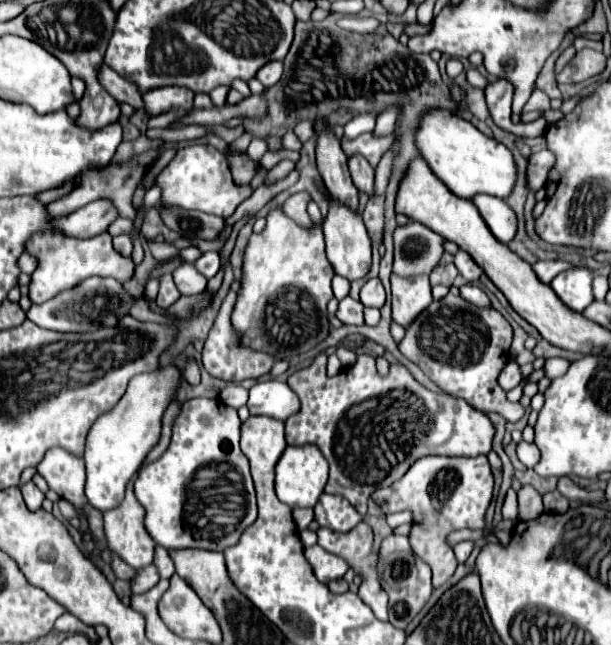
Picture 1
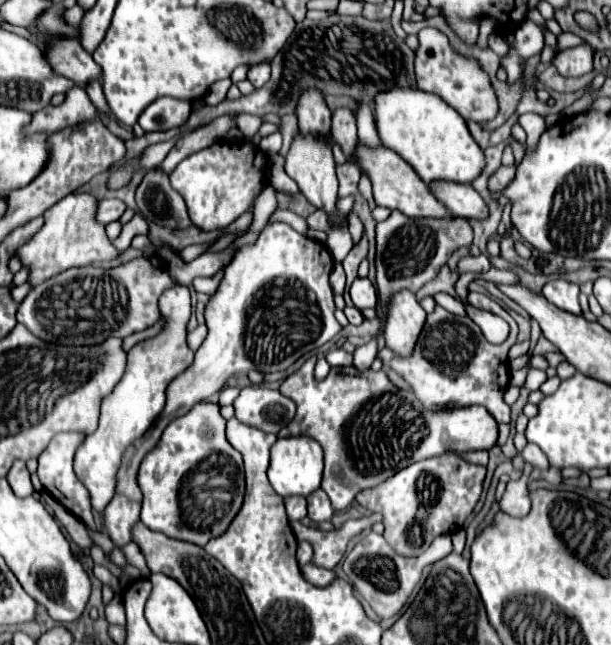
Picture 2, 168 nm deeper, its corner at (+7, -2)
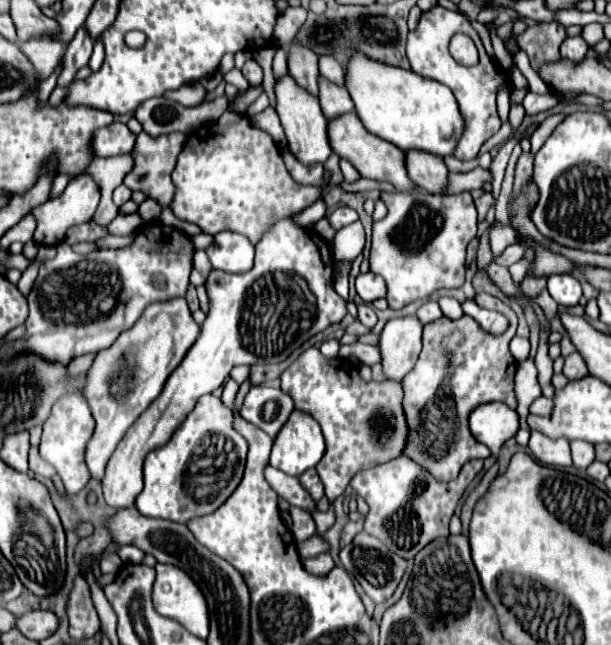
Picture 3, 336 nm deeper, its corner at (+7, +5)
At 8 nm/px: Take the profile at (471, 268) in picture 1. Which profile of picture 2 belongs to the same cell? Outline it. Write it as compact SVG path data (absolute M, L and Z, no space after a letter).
M476 255L476 257L468 257L468 259L462 259L460 265L458 265L458 271L460 273L466 273L466 271L472 271L472 273L486 273L490 269L490 259L486 255Z

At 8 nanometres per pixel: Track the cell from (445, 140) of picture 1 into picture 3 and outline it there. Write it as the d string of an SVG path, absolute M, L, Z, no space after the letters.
M354 58L346 72L346 88L368 132L392 142L404 152L420 150L440 158L454 156L466 124L452 92L440 82L422 78L412 70L370 62L370 58Z

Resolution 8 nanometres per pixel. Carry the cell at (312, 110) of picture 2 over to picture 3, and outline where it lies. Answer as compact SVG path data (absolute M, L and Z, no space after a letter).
M298 46L298 50L290 50L288 74L298 82L298 86L308 90L312 96L318 96L320 70L316 54L310 54L310 50L302 50L302 46Z

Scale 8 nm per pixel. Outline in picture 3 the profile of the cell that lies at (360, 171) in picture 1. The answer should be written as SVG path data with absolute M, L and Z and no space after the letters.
M320 78L320 106L328 120L334 120L342 114L354 112L354 102L346 88L340 88L326 78Z

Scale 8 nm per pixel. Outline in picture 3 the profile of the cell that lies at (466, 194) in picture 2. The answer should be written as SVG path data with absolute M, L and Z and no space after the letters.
M406 154L410 178L430 194L444 194L448 188L448 166L432 154Z

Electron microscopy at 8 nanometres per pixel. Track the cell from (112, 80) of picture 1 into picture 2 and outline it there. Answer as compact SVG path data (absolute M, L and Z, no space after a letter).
M58 37L50 49L44 49L44 57L54 73L72 79L76 85L86 85L86 81L102 77L102 69L96 65L92 55L82 49L78 39Z

